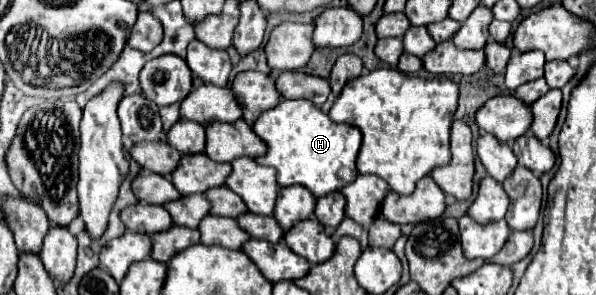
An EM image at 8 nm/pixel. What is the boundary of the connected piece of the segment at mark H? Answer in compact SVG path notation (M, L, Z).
M282 100L278 106L260 114L252 128L268 146L268 152L254 160L262 166L276 168L280 186L302 184L320 198L328 192L340 191L357 176L354 162L362 140L360 130L350 124L332 122L310 100Z

